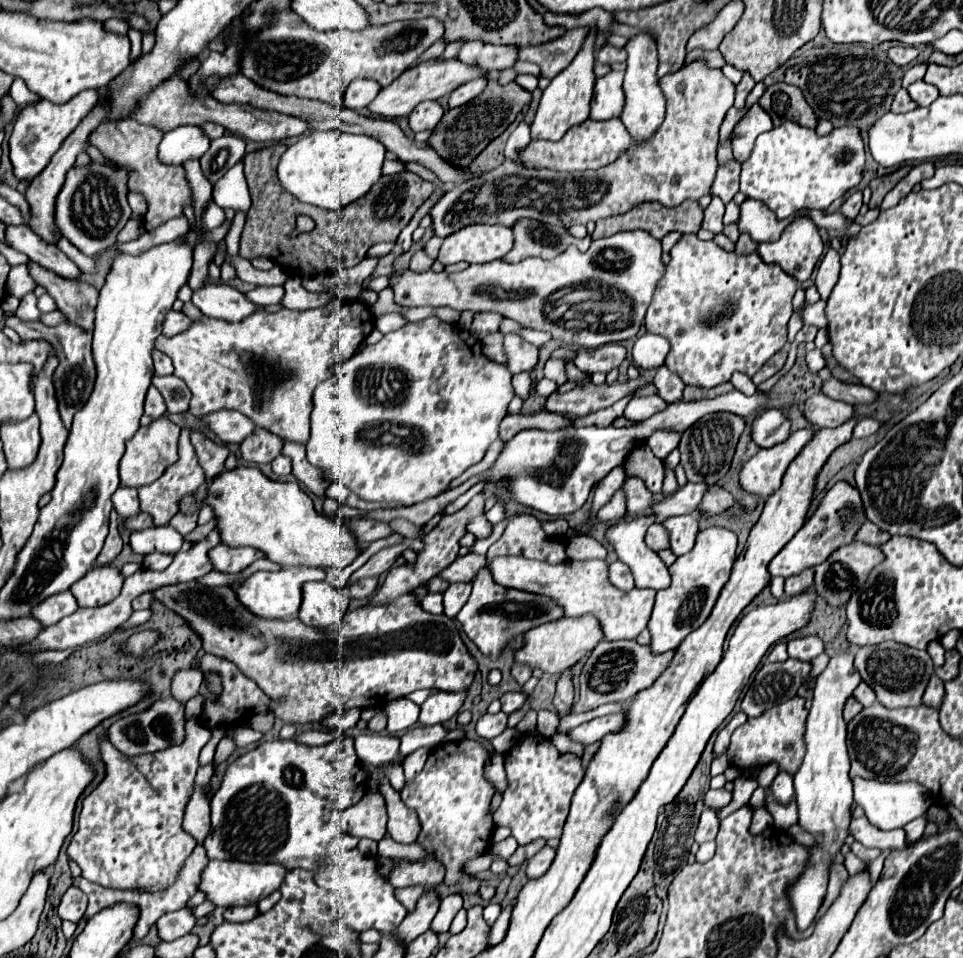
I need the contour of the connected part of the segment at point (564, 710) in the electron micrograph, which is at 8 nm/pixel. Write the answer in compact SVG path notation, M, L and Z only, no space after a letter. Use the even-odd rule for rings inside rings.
M573 668L565 670L557 682L557 692L555 692L555 698L553 698L553 704L557 708L557 714L559 716L565 716L569 714L569 708L573 704Z

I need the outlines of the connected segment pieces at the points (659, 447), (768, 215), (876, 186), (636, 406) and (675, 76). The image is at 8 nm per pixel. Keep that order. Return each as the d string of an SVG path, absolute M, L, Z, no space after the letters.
M655 430L651 436L649 436L649 440L647 440L647 444L649 444L649 448L653 450L653 454L657 456L657 458L661 458L661 460L665 460L665 456L673 450L673 448L677 448L677 444L679 444L679 438L681 438L681 432L677 434L675 430Z
M747 198L741 204L741 214L739 214L739 232L747 232L753 236L753 240L757 242L765 242L765 240L777 240L777 236L781 234L781 230L789 225L797 216L807 215L797 213L788 218L779 220L763 202L759 200L751 200Z
M901 166L899 170L887 174L887 176L881 176L881 178L875 178L871 180L871 190L873 190L873 196L871 196L871 202L869 202L869 208L877 208L881 204L881 200L885 198L885 194L909 172L909 166Z
M659 396L633 398L625 408L625 418L629 418L629 420L645 420L645 418L651 418L657 410L663 410L665 406L667 406L667 402L659 400Z
M695 60L693 64L681 68L679 72L665 74L659 78L659 86L667 100L667 112L661 126L655 130L653 136L645 140L633 140L633 144L621 152L621 156L607 166L601 166L597 170L583 170L573 174L561 174L561 172L549 172L549 170L533 170L519 166L515 162L505 160L495 170L465 182L461 186L455 186L449 190L433 208L433 230L437 236L445 238L453 232L457 232L463 226L469 224L503 224L513 226L519 218L535 218L547 224L557 226L571 226L571 224L587 224L595 222L599 218L609 218L615 214L623 214L631 210L633 206L641 202L661 202L663 206L677 206L685 200L699 200L701 196L711 194L711 184L715 180L717 172L717 142L719 142L719 126L725 118L725 112L733 106L735 98L735 84L723 76L723 72L717 68L707 68L701 60Z

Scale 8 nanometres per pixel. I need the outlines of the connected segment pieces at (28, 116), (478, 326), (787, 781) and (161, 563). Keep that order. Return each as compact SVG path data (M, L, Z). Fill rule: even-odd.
M89 90L89 92L81 92L77 94L73 100L57 106L49 100L39 100L37 104L25 106L15 122L11 140L9 140L9 148L11 148L11 162L13 162L13 172L17 176L17 180L25 180L25 178L35 178L51 160L51 156L59 150L59 146L63 144L63 140L73 132L73 128L77 128L77 124L91 112L91 108L95 106L99 98L99 90Z
M477 312L475 318L473 318L473 324L471 324L469 332L471 332L475 338L483 340L487 334L497 332L503 320L505 320L505 316L501 316L501 314L497 314L497 312Z
M779 772L779 774L775 776L775 780L771 782L769 790L771 790L771 794L775 796L775 800L777 800L779 804L789 804L789 802L795 798L793 776L789 776L787 772L785 772L785 774Z
M153 552L147 554L143 560L143 566L149 570L165 570L173 562L173 554L163 554L163 552Z

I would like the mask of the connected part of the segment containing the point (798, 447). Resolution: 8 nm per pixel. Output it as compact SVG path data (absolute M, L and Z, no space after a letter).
M815 426L801 428L793 432L785 442L757 452L741 470L741 486L747 492L769 496L769 492L781 486L781 478L787 470L787 464L803 450L803 446L817 432Z

